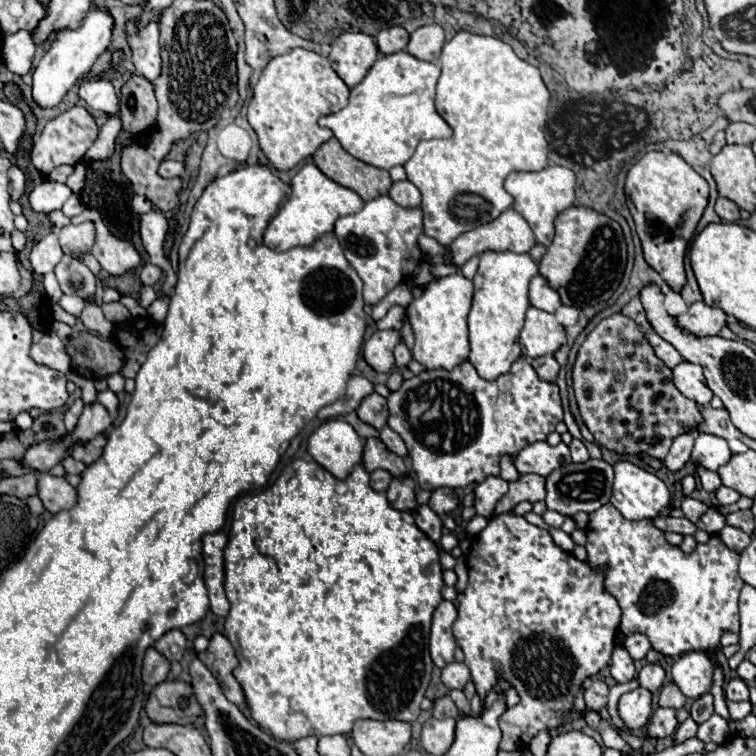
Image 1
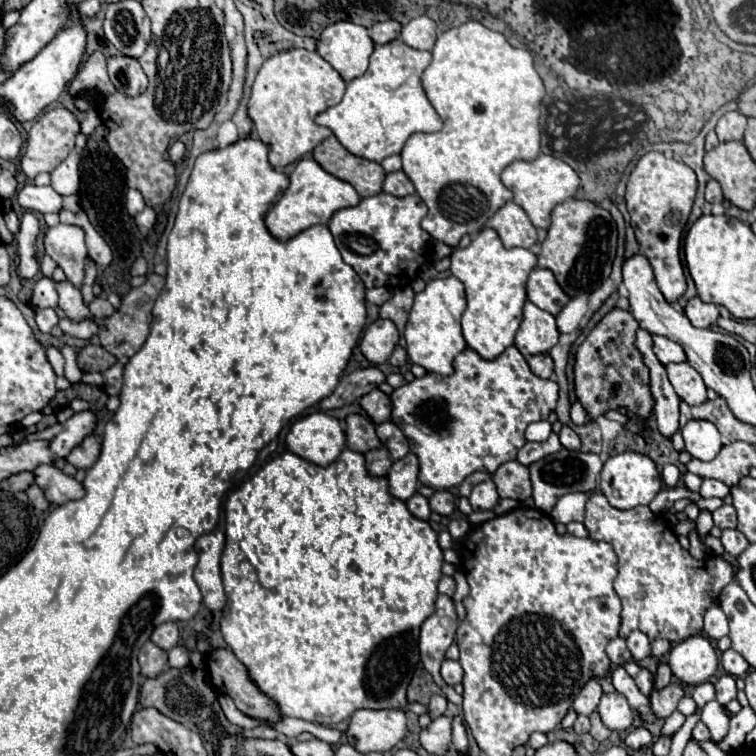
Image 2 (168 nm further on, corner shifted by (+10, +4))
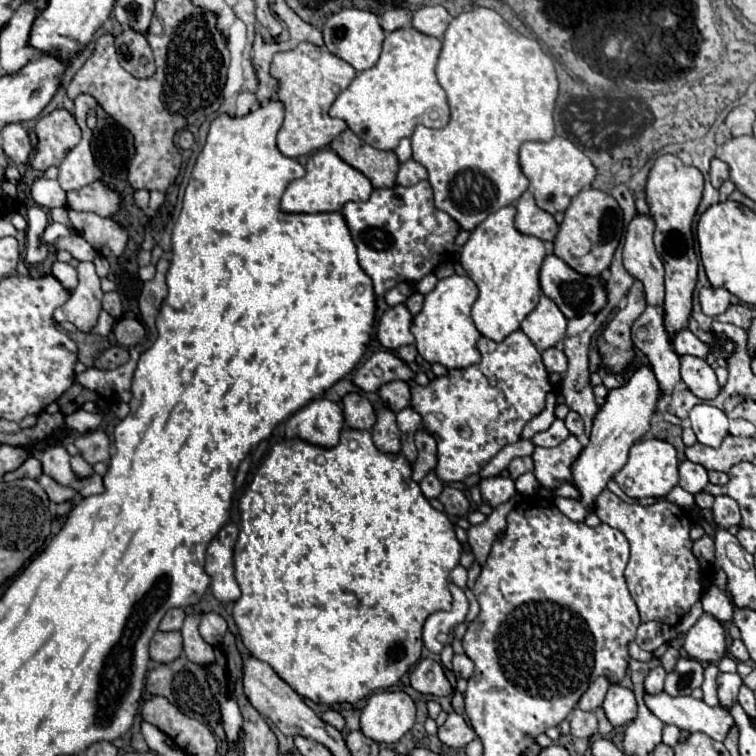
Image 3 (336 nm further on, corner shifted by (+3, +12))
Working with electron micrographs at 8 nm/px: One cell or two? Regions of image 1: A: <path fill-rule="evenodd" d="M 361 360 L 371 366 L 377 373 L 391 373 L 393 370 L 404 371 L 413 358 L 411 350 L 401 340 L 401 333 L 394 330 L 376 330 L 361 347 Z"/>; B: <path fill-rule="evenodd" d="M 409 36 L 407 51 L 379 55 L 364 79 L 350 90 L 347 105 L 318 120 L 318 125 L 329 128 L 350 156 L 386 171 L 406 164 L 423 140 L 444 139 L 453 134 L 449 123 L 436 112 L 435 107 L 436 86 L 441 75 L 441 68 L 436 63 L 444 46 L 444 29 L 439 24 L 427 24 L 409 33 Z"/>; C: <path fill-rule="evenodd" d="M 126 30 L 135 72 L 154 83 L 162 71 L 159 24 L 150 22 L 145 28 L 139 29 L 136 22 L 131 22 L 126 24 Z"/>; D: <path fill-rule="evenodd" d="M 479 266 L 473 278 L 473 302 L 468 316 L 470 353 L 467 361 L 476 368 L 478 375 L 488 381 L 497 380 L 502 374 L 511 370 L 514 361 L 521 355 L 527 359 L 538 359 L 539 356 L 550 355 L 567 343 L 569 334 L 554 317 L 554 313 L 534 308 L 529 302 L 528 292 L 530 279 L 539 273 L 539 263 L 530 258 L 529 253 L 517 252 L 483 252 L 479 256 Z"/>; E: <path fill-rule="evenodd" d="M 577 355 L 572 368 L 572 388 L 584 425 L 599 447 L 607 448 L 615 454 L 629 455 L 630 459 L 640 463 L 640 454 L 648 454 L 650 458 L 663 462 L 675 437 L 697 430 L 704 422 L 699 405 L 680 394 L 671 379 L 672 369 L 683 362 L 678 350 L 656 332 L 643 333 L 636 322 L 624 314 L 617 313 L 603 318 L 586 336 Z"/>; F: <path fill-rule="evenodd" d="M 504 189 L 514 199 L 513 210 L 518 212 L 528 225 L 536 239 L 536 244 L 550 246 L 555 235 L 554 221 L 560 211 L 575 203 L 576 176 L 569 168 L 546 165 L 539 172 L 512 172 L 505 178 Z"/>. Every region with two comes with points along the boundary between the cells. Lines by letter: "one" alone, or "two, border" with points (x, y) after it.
A: two, border (400, 338), (392, 350), (394, 366), (396, 368)
B: two, border (406, 51), (419, 59), (435, 63)
C: one
D: two, border (531, 305), (524, 314), (523, 325), (518, 334), (518, 345), (521, 354)
E: two, border (645, 333), (645, 339), (655, 355), (671, 369)
F: one

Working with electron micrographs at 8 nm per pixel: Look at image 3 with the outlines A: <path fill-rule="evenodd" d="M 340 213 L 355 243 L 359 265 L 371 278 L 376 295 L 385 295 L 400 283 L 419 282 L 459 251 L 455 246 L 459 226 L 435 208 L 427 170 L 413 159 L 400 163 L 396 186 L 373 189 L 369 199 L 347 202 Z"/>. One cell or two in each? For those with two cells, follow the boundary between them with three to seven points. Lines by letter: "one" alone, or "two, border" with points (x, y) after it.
A: two, border (427, 180), (422, 179), (408, 186), (396, 185)

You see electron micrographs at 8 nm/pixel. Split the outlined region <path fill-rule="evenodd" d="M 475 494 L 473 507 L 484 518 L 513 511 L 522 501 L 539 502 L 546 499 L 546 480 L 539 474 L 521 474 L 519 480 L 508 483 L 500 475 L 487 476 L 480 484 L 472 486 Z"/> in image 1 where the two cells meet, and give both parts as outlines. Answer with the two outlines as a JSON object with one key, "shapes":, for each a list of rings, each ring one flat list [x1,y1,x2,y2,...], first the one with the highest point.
{"shapes":[[[521,474,519,480,509,483,509,490,494,505,494,515,513,511,522,501,539,502,546,499,546,480,539,474]],[[500,475,487,476,480,484,472,486,471,492,475,494,473,507,476,508,477,514,487,519,491,518,494,515,494,505,508,490,509,483]]]}

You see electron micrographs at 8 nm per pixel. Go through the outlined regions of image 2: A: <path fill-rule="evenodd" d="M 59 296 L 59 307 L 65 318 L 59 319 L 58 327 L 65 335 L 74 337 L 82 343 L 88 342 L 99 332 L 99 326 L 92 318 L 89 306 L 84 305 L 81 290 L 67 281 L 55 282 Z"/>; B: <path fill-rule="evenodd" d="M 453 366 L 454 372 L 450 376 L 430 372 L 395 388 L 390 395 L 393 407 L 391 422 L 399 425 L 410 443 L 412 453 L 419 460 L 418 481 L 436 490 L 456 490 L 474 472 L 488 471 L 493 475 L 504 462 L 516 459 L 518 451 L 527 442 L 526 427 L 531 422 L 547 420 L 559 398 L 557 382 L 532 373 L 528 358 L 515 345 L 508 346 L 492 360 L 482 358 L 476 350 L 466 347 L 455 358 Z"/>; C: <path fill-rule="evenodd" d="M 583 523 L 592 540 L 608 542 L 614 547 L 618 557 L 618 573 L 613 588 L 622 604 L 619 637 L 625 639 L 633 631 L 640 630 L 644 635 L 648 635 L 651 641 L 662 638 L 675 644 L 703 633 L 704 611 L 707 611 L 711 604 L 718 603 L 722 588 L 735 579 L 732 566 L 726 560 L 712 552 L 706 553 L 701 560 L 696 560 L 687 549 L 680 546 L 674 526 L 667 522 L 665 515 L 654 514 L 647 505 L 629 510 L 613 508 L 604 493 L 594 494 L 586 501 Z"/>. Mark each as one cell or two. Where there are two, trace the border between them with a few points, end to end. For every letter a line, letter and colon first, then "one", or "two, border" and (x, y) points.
A: two, border (65, 317), (67, 316), (75, 320), (86, 317), (91, 318)
B: one
C: one

